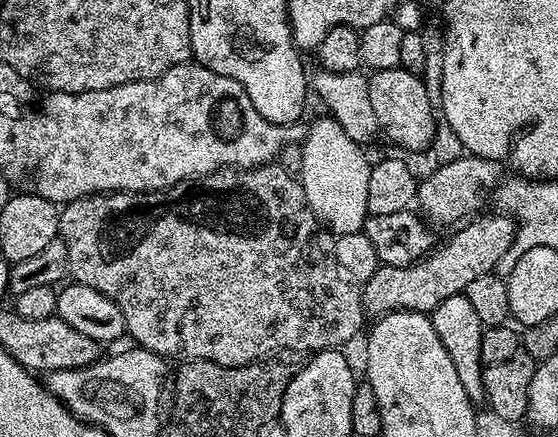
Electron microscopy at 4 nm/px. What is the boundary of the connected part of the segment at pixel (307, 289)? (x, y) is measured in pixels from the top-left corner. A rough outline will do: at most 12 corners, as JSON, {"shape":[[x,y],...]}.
{"shape":[[277,162],[60,209],[156,356],[254,364],[367,320]]}

